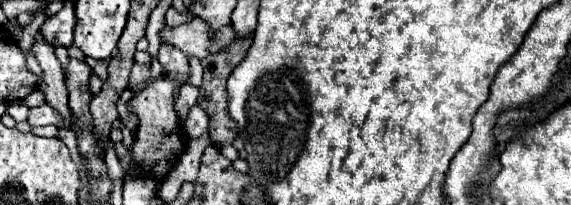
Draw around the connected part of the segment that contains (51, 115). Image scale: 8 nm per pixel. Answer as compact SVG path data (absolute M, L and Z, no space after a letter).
M44 104L44 106L38 106L38 108L30 108L30 114L28 114L28 122L30 126L46 126L46 124L54 124L56 128L62 128L64 126L64 116L54 110L52 106Z

